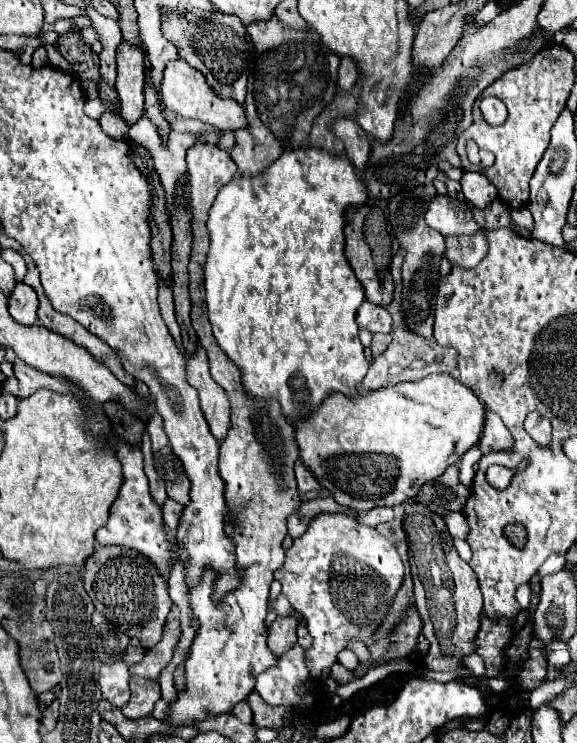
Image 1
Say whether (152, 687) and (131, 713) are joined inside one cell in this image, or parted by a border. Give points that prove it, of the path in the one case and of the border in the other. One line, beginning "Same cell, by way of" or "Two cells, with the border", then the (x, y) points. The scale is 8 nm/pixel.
Same cell, by way of (144, 708)

